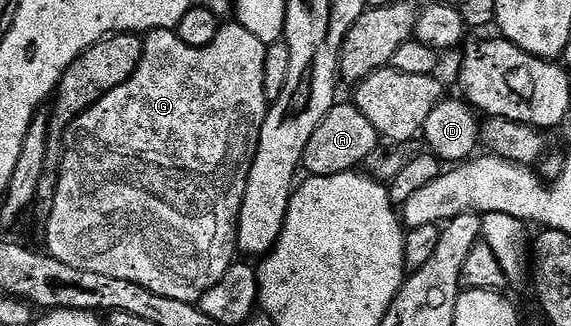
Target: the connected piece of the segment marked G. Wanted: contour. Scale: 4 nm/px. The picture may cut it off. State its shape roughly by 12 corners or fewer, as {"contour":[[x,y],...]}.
{"contour":[[151,29],[68,127],[51,257],[201,302],[267,45]]}

